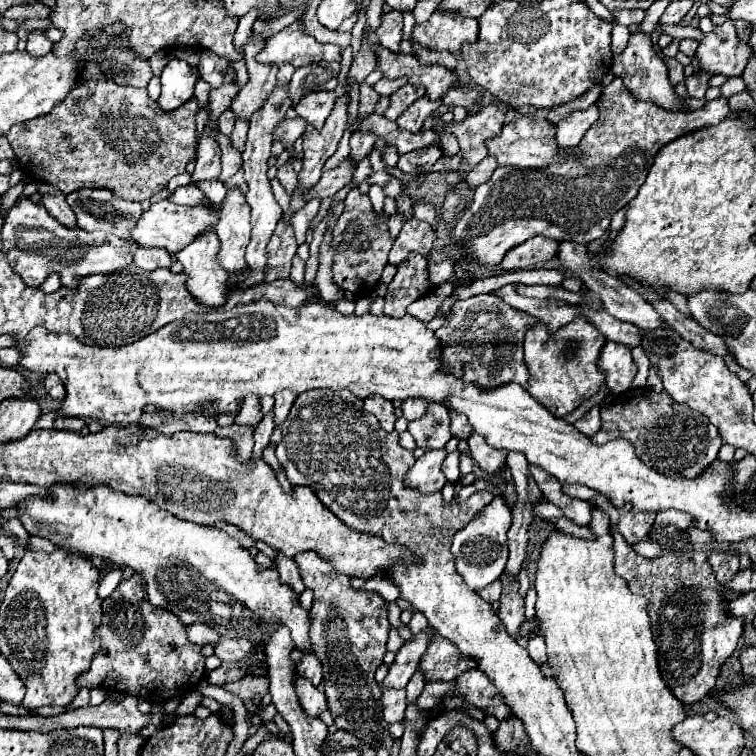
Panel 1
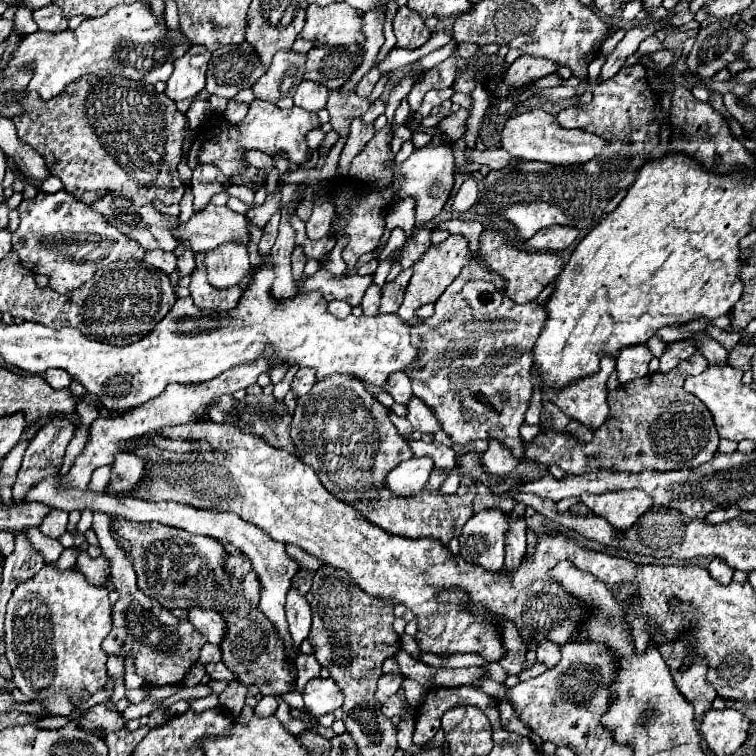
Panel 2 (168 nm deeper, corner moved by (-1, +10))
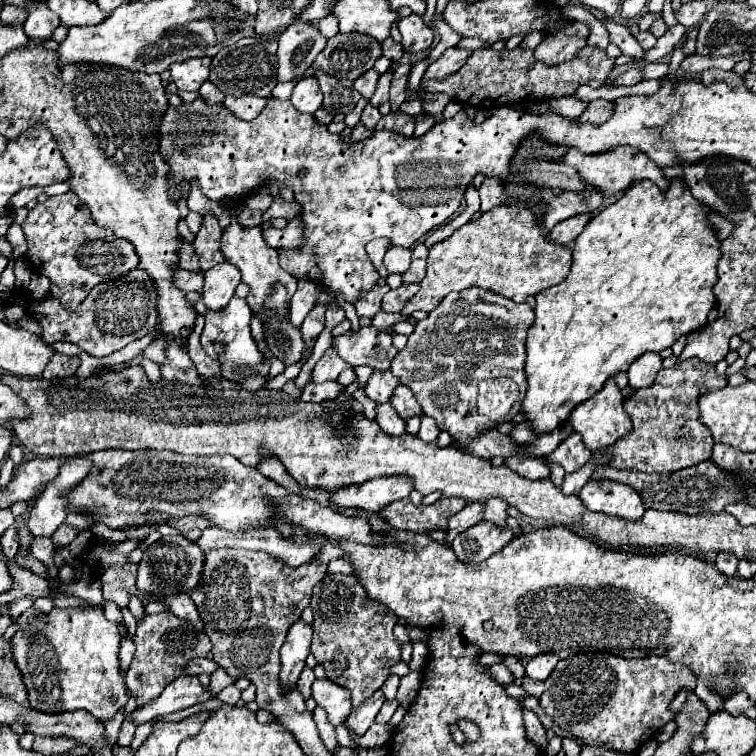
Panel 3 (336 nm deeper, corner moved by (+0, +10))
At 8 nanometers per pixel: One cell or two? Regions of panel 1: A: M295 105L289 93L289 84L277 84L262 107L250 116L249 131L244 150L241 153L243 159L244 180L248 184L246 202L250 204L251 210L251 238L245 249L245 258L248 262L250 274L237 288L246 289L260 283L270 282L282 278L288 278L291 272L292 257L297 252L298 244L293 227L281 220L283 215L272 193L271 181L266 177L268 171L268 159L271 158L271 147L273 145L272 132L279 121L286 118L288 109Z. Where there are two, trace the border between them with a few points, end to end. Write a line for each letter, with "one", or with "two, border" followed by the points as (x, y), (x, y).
A: two, border (280, 219), (266, 245), (268, 255), (265, 281)

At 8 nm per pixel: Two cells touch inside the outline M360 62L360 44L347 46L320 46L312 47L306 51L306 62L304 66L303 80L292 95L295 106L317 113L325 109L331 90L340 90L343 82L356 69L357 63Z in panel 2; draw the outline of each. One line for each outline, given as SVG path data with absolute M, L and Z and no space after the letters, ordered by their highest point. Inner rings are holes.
M360 44L320 46L306 51L303 80L316 81L329 90L340 90L360 62Z
M302 80L292 95L295 106L317 113L325 109L331 90L316 81Z

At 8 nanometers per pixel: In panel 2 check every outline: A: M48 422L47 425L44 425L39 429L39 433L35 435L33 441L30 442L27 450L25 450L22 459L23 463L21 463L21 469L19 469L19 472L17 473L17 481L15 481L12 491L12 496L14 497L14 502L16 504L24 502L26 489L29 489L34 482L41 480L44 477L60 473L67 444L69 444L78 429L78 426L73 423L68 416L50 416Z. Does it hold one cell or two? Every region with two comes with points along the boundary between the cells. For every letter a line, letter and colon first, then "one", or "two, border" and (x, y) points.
A: one

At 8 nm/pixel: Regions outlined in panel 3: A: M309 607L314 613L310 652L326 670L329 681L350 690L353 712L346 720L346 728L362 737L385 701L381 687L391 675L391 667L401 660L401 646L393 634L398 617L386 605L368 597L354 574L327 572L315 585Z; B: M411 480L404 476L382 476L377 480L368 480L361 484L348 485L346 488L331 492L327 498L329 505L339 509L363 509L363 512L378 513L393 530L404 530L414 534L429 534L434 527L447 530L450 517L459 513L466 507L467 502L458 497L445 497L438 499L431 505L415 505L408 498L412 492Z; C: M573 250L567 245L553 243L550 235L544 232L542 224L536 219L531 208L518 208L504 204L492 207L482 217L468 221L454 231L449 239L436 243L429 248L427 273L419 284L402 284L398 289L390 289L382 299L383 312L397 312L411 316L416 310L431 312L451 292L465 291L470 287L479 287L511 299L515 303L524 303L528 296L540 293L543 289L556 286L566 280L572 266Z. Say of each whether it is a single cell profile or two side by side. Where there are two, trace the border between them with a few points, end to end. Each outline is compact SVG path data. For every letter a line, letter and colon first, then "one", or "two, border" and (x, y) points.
A: two, border (380, 690), (378, 689), (353, 708)
B: two, border (407, 498), (394, 500), (377, 512)
C: two, border (419, 284), (417, 291), (403, 305), (400, 313)

